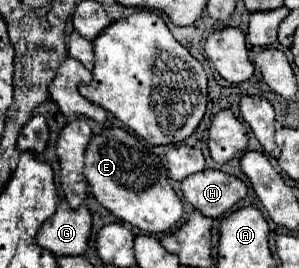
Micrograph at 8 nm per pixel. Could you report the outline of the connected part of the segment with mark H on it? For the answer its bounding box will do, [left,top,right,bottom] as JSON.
[182,169,246,217]

